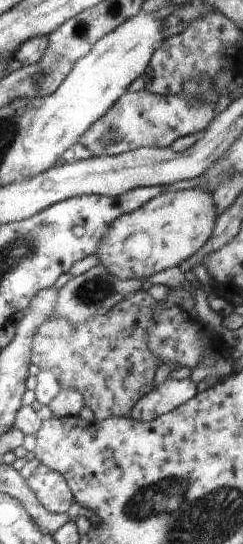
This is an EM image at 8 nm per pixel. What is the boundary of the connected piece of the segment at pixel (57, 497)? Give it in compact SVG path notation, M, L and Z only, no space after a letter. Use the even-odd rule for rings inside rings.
M39 464L30 477L26 479L28 487L32 493L36 493L36 499L42 503L42 507L46 511L54 513L67 513L68 508L75 503L75 499L66 479L46 467L46 465Z

